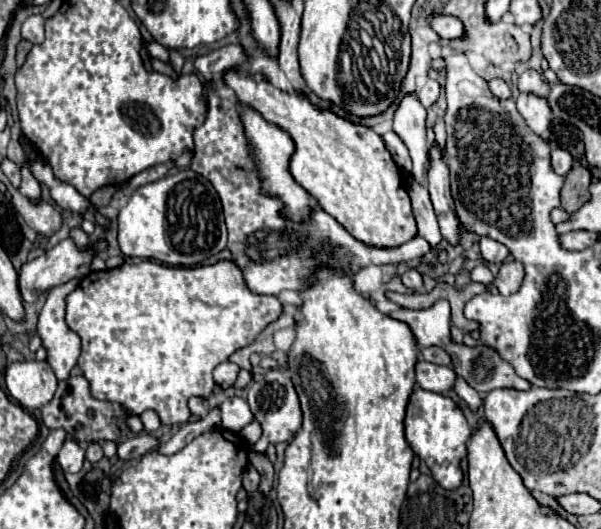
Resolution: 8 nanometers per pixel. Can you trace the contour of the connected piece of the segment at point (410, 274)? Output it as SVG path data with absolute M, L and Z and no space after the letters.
M407 270L403 276L401 276L401 280L403 280L403 284L409 288L409 290L413 290L413 292L421 292L423 290L423 276L417 272L417 270Z

